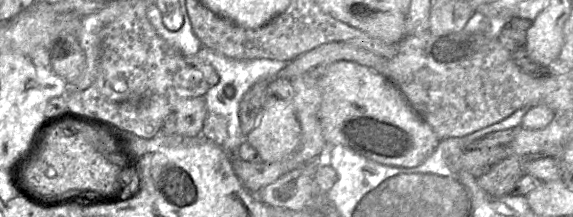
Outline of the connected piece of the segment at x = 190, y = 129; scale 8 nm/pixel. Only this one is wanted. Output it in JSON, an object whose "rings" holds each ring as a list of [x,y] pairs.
{"rings":[[[204,96],[177,100],[173,113],[176,133],[185,137],[199,136],[208,114]]]}

